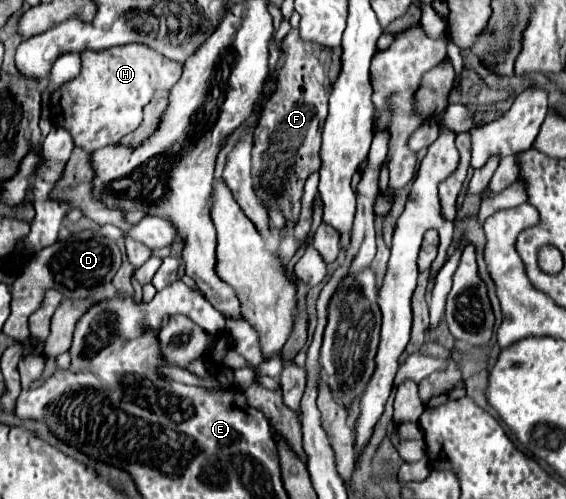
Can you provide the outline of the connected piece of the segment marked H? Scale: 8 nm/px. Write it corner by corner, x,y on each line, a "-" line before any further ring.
126,44
126,46
114,46
108,50
100,50
100,52
92,52
86,50
82,52
82,72
76,80
72,80
70,84
62,86
58,92
52,94
50,98
50,108
56,116
56,126
66,128
72,138
74,144
80,148
86,148
88,152
94,152
96,148
104,148
110,144
116,144
122,136
130,134
132,130
136,130
142,122
142,108
148,104
148,100
152,98
154,90
166,88
170,90
182,76
182,64
174,62
166,56
162,56
160,52
144,46
144,44

